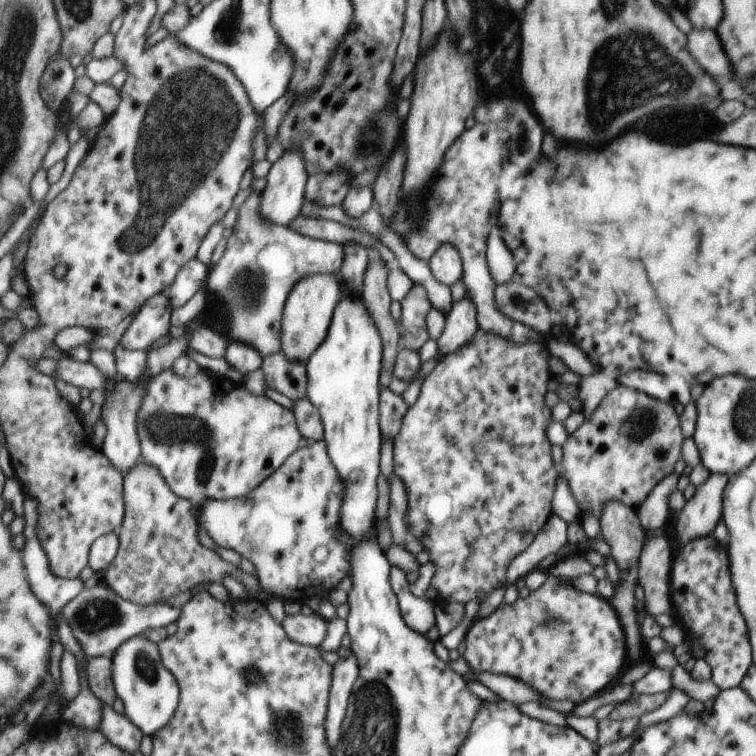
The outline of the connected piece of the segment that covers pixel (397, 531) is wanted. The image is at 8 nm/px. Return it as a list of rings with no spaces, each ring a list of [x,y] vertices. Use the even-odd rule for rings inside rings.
[[[391,472],[388,481],[389,502],[387,510],[387,526],[389,527],[392,542],[403,548],[405,546],[405,536],[407,536],[407,526],[405,526],[405,514],[407,514],[407,492],[399,476]]]

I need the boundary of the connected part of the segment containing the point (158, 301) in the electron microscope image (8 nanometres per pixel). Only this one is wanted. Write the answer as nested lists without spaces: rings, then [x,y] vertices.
[[[157,292],[135,314],[122,336],[121,346],[129,350],[149,351],[159,338],[169,336],[172,309],[168,293]]]

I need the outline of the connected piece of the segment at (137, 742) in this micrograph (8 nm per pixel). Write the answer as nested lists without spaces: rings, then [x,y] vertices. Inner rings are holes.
[[[103,704],[105,712],[101,718],[101,730],[104,731],[105,736],[116,743],[118,747],[127,750],[129,754],[135,754],[141,748],[141,740],[143,740],[144,732],[135,726],[125,714],[115,712],[109,704]]]

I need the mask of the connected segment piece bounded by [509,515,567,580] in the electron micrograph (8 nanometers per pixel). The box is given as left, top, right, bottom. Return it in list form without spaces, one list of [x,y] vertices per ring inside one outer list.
[[[553,515],[549,517],[535,540],[525,549],[525,554],[513,562],[513,570],[509,570],[509,580],[517,580],[521,576],[521,568],[535,568],[535,564],[545,558],[551,552],[557,552],[561,546],[567,543],[565,537],[566,523],[561,517]]]

